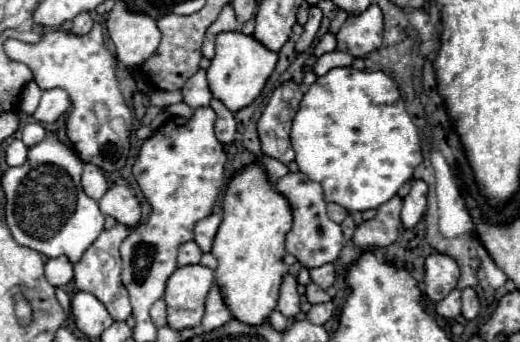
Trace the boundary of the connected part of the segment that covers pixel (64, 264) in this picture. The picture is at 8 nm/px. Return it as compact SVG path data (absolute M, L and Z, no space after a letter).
M65 255L49 259L45 265L45 273L47 281L51 281L53 287L63 287L73 279L73 263Z

